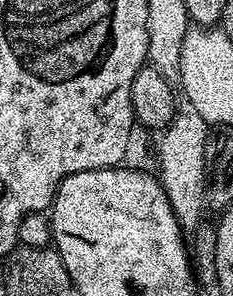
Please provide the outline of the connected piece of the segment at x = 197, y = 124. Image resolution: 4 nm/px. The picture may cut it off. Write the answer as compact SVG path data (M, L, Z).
M192 109L178 110L168 127L160 132L161 144L157 147L157 167L167 201L175 209L182 232L190 233L201 223L201 214L207 211L207 155L210 124Z

